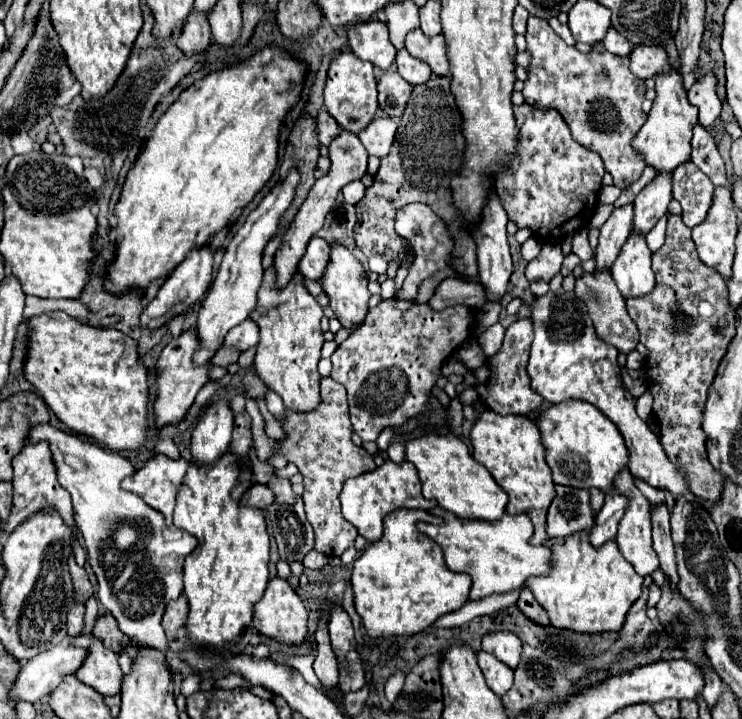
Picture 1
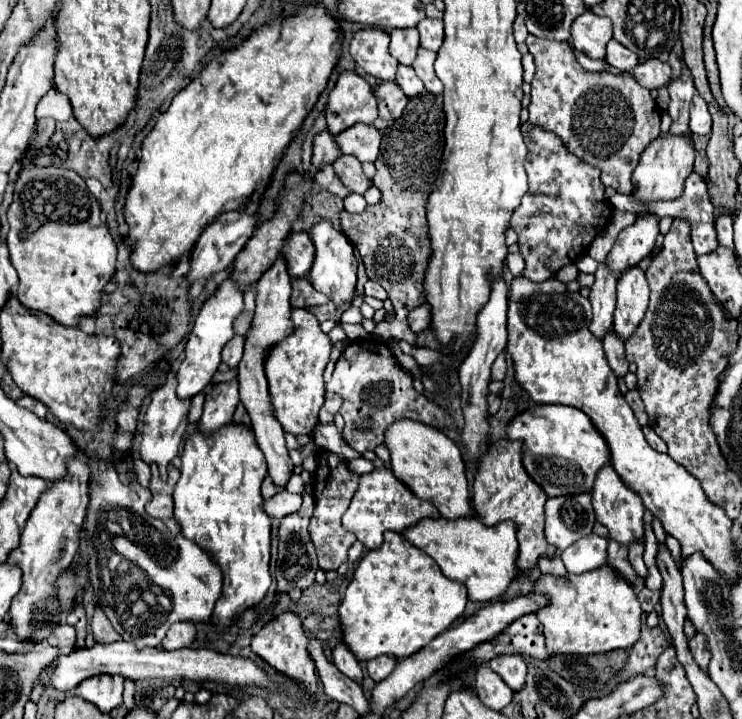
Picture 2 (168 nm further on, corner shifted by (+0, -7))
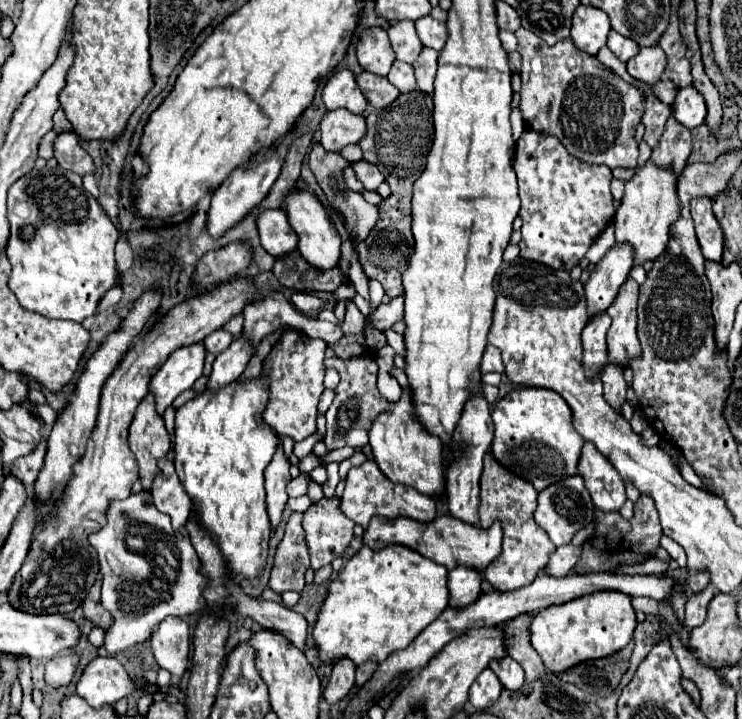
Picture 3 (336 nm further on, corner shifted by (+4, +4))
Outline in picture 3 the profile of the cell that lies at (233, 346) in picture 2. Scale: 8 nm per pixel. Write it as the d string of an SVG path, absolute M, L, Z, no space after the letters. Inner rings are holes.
M216 330L216 332L212 332L208 338L204 338L204 348L210 352L210 354L214 354L214 356L218 356L220 352L224 352L226 348L228 348L228 344L234 340L234 336L232 334L228 334L226 330Z

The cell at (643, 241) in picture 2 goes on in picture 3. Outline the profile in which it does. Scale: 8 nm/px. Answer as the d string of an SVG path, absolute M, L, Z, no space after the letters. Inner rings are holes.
M614 246L592 270L590 280L584 284L588 320L606 312L614 302L620 286L626 282L632 268L632 250Z

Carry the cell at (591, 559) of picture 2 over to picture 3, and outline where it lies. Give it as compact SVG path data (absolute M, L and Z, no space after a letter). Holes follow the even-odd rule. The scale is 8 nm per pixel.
M572 544L560 546L556 548L554 554L550 554L550 560L542 572L554 578L564 578L572 570L578 558L580 558L580 546L572 546Z

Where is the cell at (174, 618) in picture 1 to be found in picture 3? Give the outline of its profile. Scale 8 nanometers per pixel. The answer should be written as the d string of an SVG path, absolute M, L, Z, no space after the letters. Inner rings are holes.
M168 616L160 624L160 628L152 634L150 646L158 666L170 672L168 686L170 688L178 686L188 668L188 654L190 654L188 624L178 616Z

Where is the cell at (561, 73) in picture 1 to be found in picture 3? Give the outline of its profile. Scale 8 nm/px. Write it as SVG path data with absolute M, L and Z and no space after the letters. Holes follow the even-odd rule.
M520 28L514 32L518 38L516 52L522 56L522 68L520 68L520 78L522 78L522 90L520 90L520 112L526 128L536 130L540 134L556 136L568 154L576 156L582 162L588 164L604 164L608 168L636 168L638 160L638 146L634 142L634 132L636 126L640 124L644 106L640 92L626 84L618 74L602 66L596 56L588 56L580 52L572 40L560 40L556 46L548 48L540 38L534 36L534 32L528 32L526 28Z

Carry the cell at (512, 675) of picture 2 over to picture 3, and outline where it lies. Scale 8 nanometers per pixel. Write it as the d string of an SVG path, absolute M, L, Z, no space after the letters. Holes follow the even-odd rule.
M506 656L504 660L492 660L490 668L498 676L498 680L502 682L502 686L506 690L514 692L514 690L522 688L522 684L524 684L524 670L510 656Z

